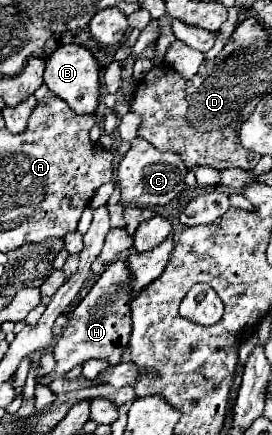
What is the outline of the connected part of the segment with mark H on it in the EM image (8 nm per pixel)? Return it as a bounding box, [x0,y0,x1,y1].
[43,259,131,385]

